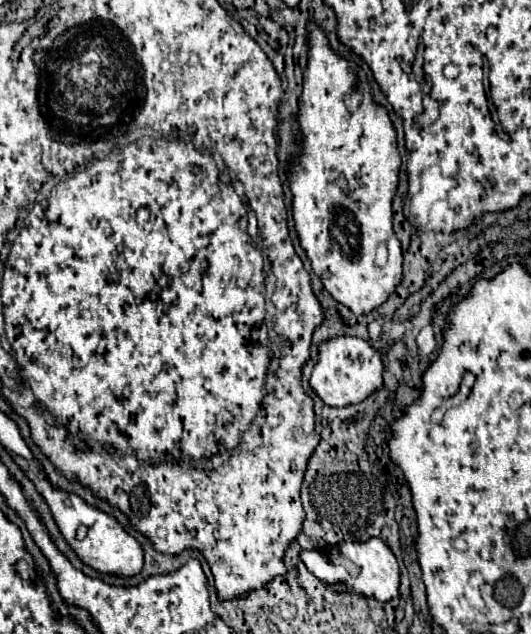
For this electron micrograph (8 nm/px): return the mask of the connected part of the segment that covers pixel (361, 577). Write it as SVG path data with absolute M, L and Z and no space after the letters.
M378 537L360 543L340 541L338 545L332 545L324 551L300 551L298 557L306 565L306 569L326 587L340 583L346 585L350 593L360 597L374 597L380 603L386 603L398 595L400 573L396 557L390 547Z

